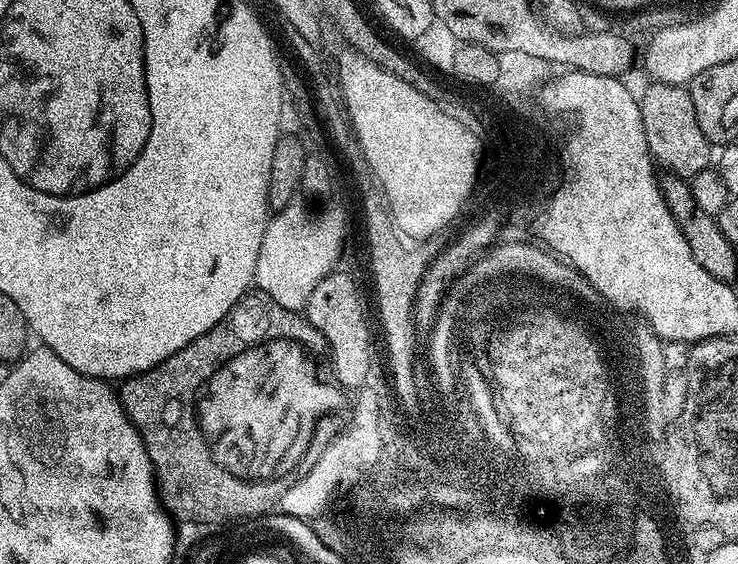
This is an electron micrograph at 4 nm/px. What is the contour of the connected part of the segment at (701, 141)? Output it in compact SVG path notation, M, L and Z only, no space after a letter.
M652 82L649 85L644 96L639 97L648 152L653 161L657 165L662 164L669 173L691 178L713 163L714 145L706 138L706 134L702 134L702 126L698 126L698 118L694 114L694 102L687 87L659 82Z

